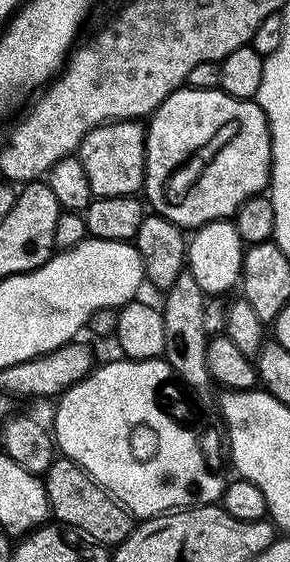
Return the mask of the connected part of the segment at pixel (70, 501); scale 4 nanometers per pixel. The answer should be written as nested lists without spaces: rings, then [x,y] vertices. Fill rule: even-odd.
[[[53,458],[50,469],[44,472],[42,478],[48,510],[57,524],[73,527],[100,545],[117,545],[133,531],[134,519],[130,512],[113,495],[98,486],[73,459]]]

